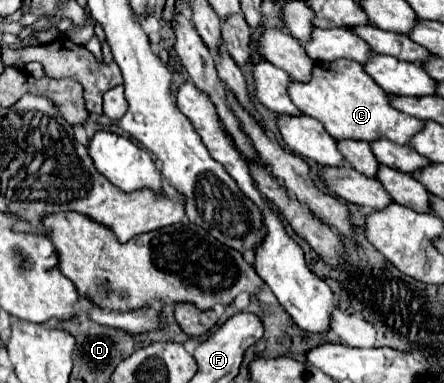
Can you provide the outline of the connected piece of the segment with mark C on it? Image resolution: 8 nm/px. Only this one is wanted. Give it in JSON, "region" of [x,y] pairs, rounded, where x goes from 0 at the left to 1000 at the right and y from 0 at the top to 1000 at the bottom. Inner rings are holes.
{"region":[[[759,157],[755,167],[714,162],[705,178],[705,209],[691,219],[655,214],[651,251],[682,298],[714,308],[755,366],[881,366],[894,376],[921,376],[953,334],[953,313],[890,287],[872,240],[845,219],[809,162],[795,157]]]}

